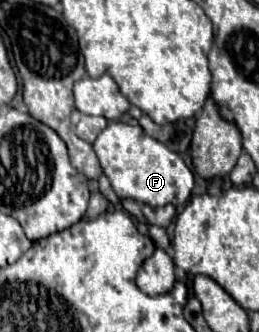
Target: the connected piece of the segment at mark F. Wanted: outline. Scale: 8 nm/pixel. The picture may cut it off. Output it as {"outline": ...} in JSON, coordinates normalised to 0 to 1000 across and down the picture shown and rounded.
{"outline":[[[429,367],[359,428],[359,452],[459,596],[506,596],[606,627],[637,614],[699,620],[737,590],[745,524],[714,500],[707,476],[660,458],[614,422],[568,410],[544,380]]]}

